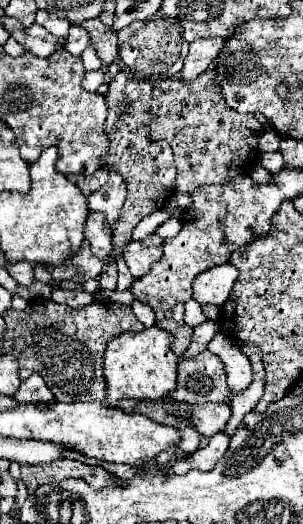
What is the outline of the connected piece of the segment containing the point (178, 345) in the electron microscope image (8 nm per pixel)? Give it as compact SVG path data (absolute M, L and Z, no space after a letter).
M164 318L162 322L156 322L156 326L162 328L162 330L168 330L170 334L174 334L172 350L174 350L176 356L180 356L180 354L188 348L188 344L190 344L190 336L192 336L192 328L190 328L190 326L186 326L186 324L178 324L178 322L174 322L172 318Z

